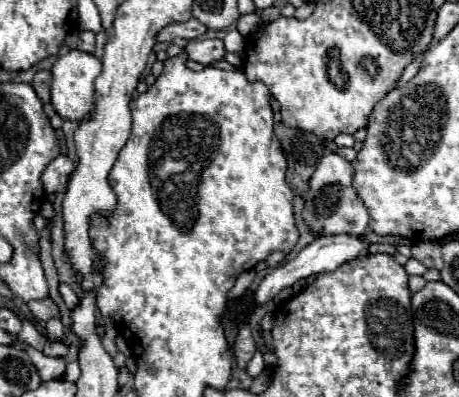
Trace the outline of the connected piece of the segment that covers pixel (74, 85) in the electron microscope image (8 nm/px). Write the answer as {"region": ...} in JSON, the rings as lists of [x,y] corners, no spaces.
{"region":[[[69,50],[65,56],[59,56],[53,64],[53,82],[51,82],[51,104],[55,112],[63,120],[83,122],[87,120],[95,110],[95,88],[93,82],[101,74],[101,60],[93,54],[81,52],[81,50]]]}

